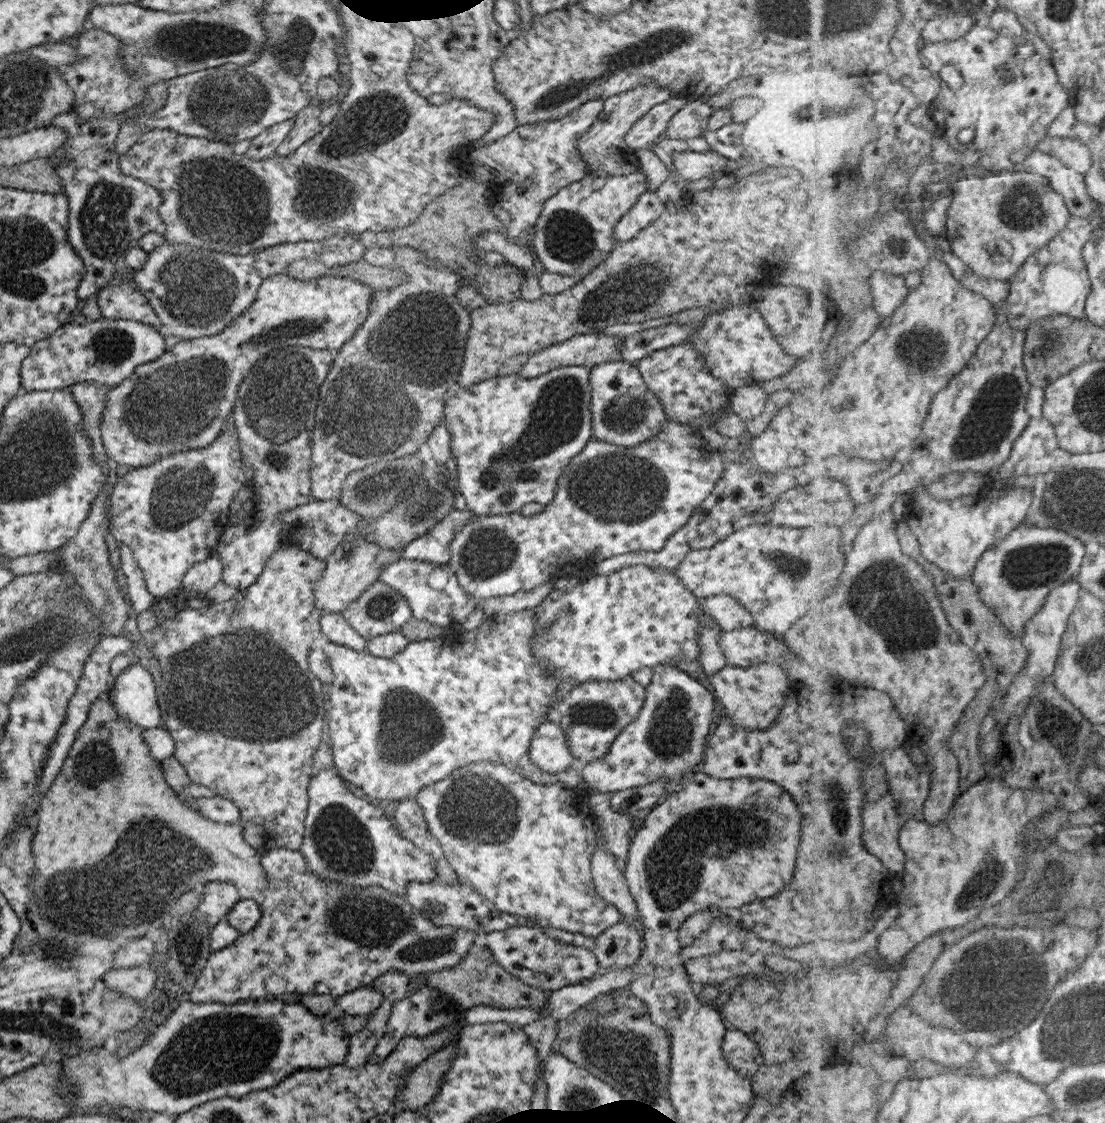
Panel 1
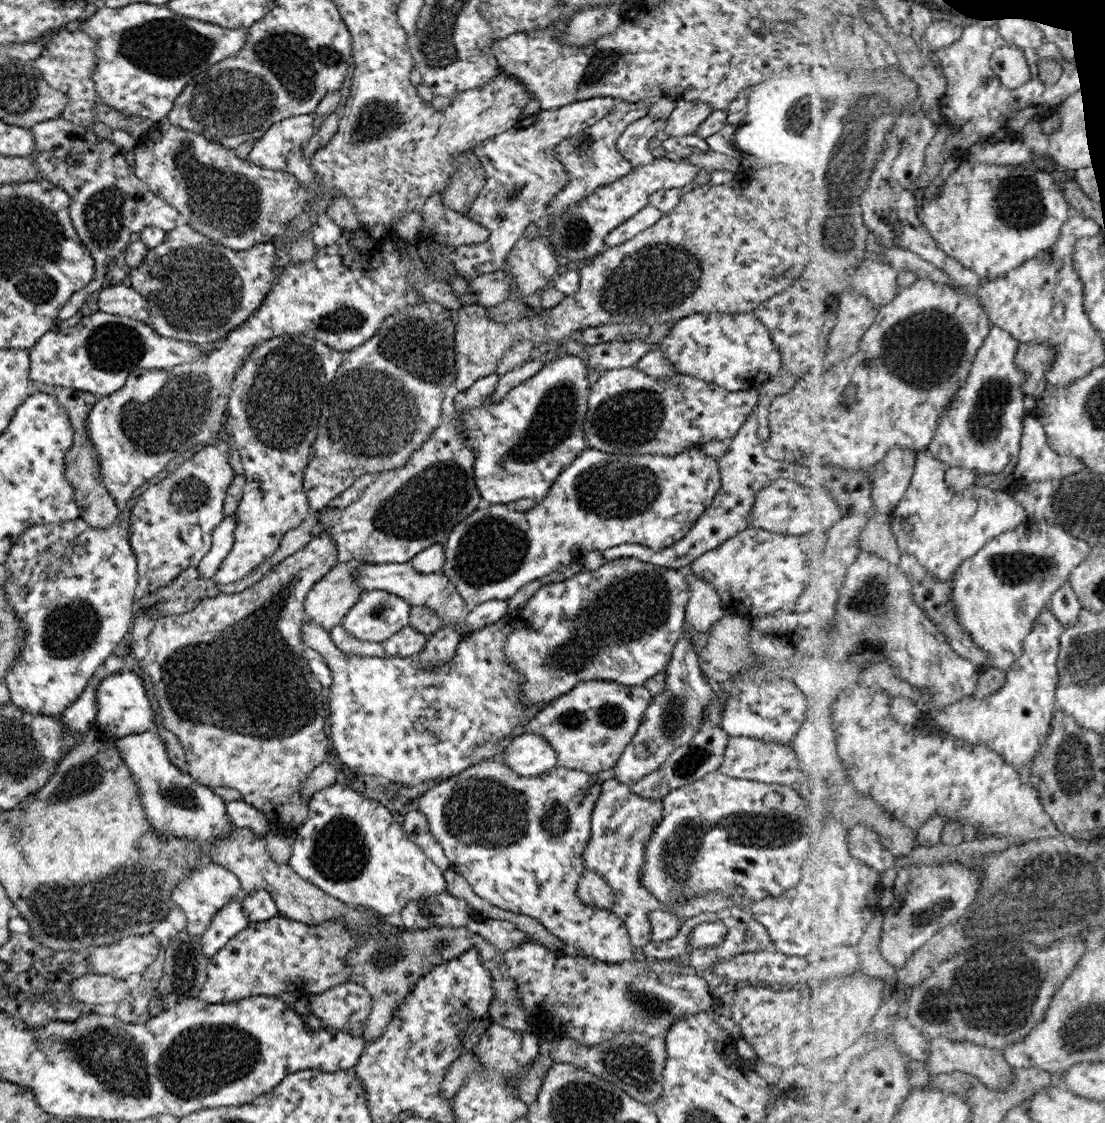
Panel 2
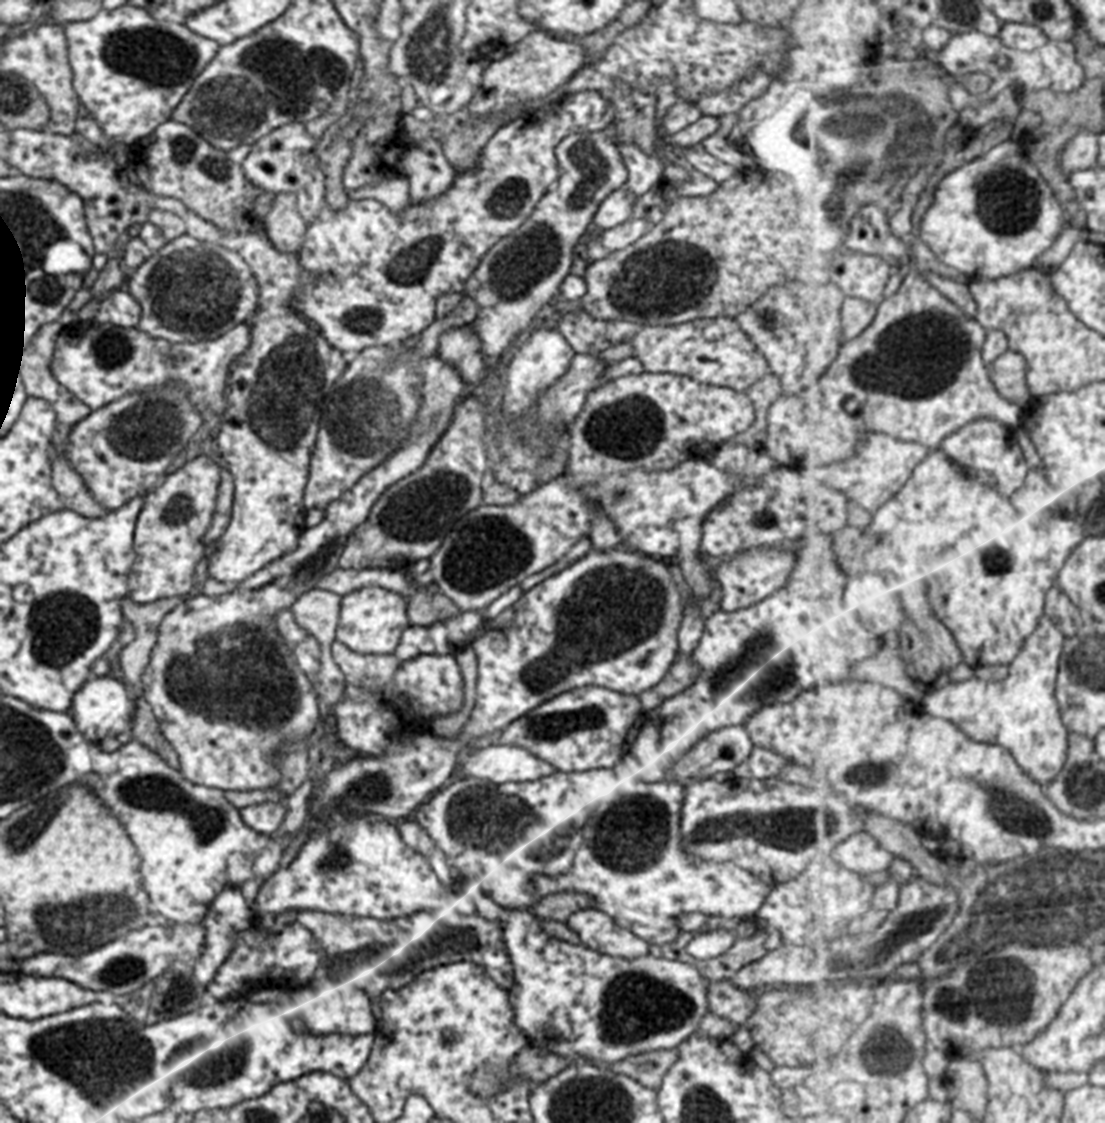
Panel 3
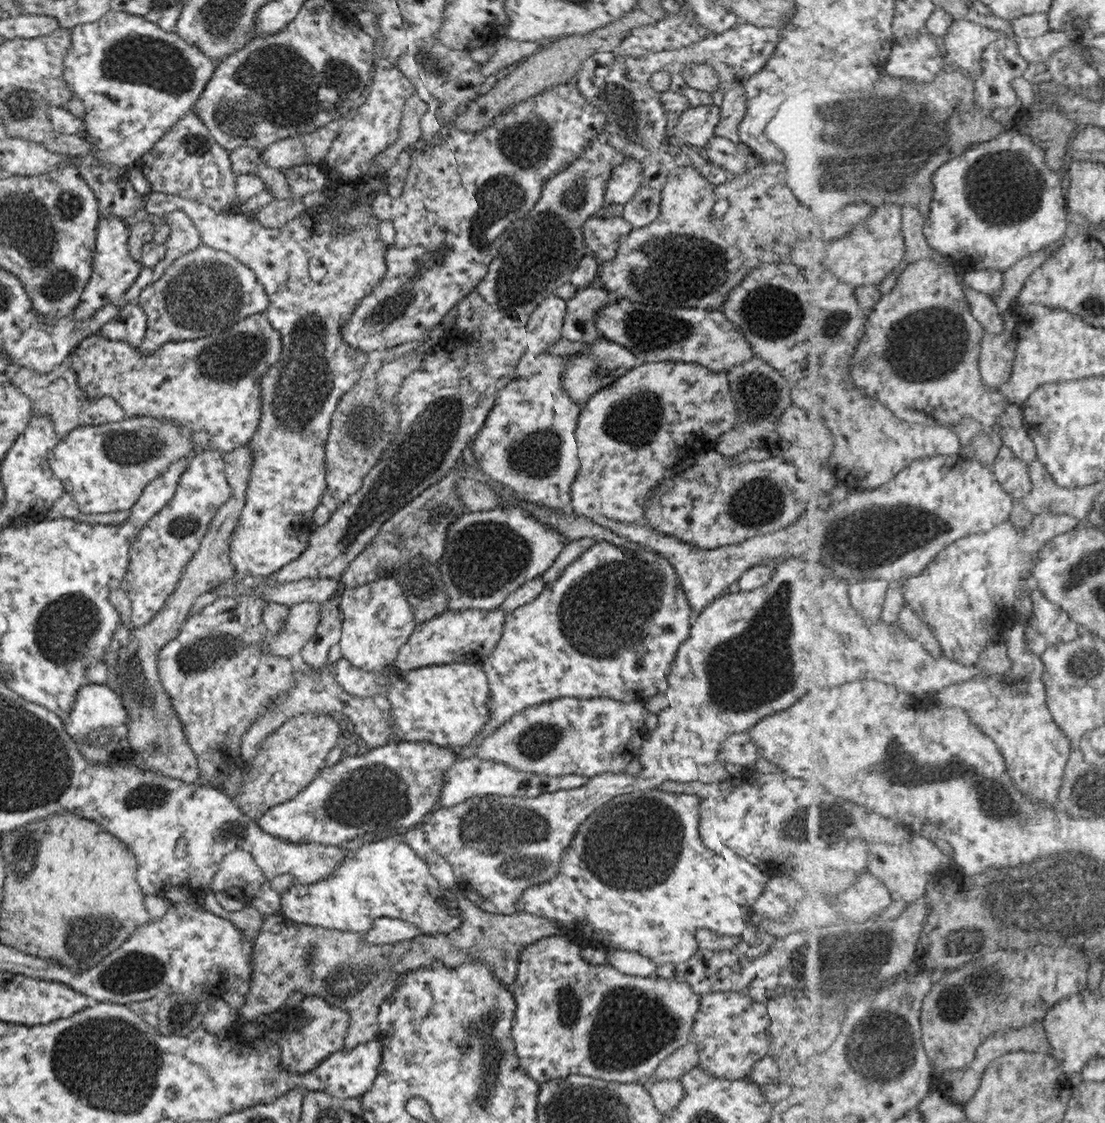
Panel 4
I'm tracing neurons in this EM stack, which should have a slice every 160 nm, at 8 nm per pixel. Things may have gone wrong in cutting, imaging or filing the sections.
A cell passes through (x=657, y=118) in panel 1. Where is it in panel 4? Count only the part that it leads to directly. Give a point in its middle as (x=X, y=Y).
(x=624, y=182)

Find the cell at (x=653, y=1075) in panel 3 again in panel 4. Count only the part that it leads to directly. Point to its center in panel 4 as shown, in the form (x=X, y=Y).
(x=673, y=1067)

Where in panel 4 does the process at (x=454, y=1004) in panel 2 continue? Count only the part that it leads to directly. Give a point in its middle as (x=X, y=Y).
(x=445, y=1032)

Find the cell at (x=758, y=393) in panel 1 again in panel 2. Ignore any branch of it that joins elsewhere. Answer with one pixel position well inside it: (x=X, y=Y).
(x=744, y=471)

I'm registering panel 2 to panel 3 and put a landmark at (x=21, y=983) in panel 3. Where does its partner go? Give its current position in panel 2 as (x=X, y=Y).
(x=26, y=980)

